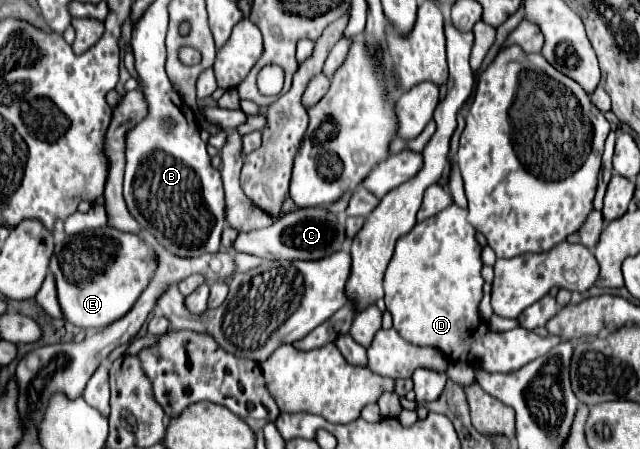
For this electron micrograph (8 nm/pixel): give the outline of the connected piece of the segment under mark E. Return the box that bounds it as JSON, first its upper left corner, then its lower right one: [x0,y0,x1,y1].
[50,227,156,329]

